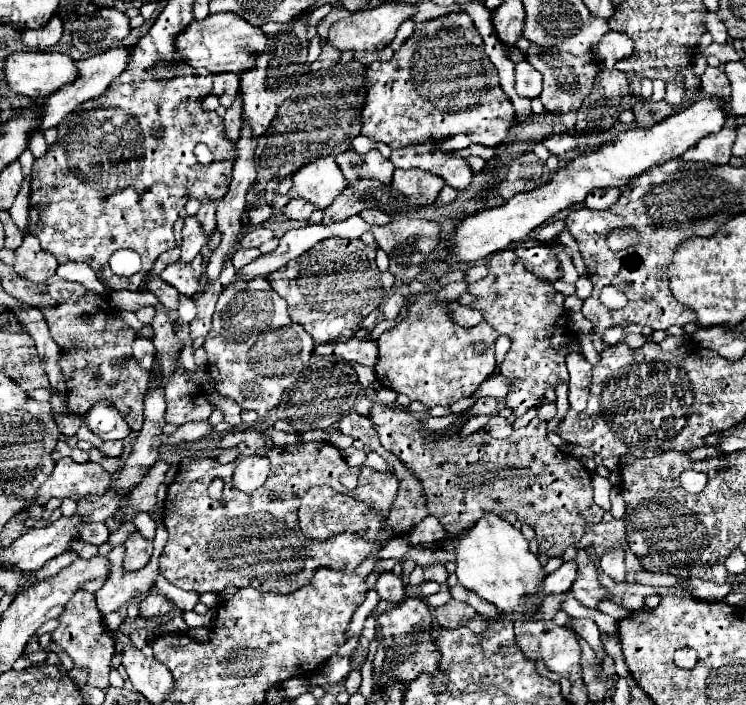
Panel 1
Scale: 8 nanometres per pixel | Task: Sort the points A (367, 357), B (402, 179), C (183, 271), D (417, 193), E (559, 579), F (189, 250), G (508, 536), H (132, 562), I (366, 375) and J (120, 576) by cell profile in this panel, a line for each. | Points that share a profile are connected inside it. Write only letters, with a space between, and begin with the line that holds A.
A
B D
C
E
F
G
H
I
J

